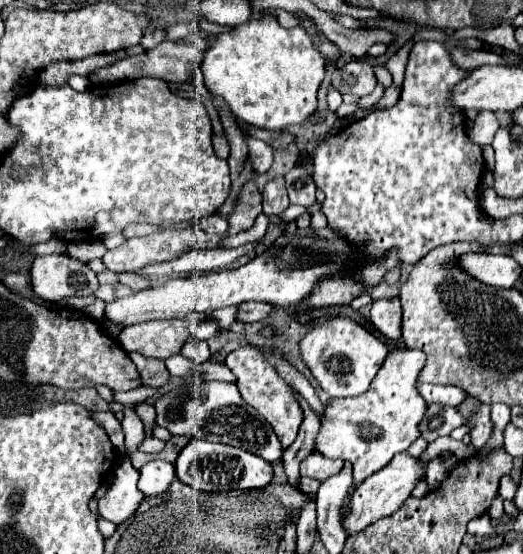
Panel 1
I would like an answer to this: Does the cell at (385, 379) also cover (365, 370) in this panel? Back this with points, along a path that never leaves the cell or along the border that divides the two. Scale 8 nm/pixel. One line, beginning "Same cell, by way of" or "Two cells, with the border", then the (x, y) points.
Two cells, with the border (334, 398), (364, 395), (365, 389), (370, 387), (389, 352)

